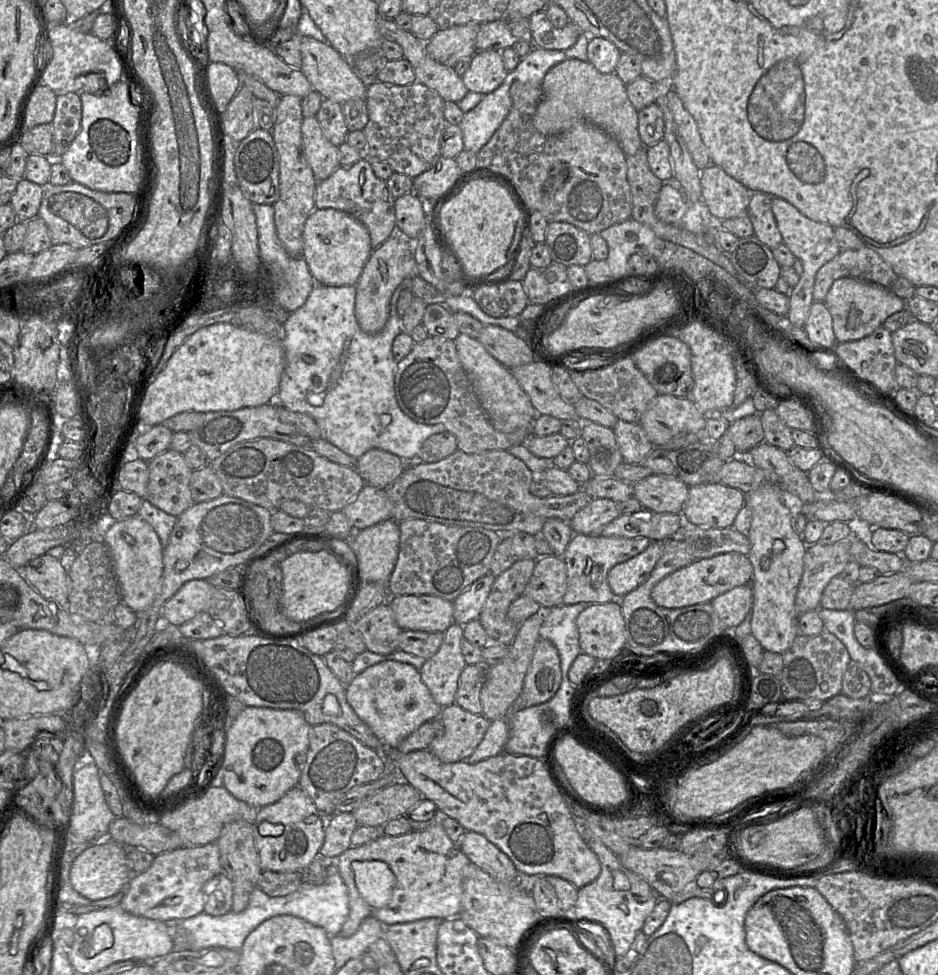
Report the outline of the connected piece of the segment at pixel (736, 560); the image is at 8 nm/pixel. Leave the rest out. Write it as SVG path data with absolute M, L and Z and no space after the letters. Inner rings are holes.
M738 552L722 553L710 558L695 560L666 576L653 587L651 598L656 605L668 609L710 603L735 587L750 584L752 575L753 566L748 556Z

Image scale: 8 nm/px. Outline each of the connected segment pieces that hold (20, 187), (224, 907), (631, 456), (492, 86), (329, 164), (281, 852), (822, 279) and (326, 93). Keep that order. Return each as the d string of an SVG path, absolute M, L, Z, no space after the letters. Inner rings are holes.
M24 177L18 181L16 191L9 203L13 206L19 222L28 222L38 216L43 189L43 186Z
M221 872L207 881L203 887L206 897L204 912L212 916L220 916L231 911L233 902L232 881Z
M618 419L613 431L624 462L639 464L654 448L639 423Z
M482 50L471 57L462 80L468 91L485 95L497 89L507 73L501 51Z
M316 116L303 118L301 135L303 151L316 180L328 178L340 167L338 147L326 139Z
M299 785L291 788L277 802L260 808L253 824L253 839L259 854L262 871L305 871L323 845L326 819L327 817L319 812L312 799ZM264 821L283 825L282 833L278 836L262 836L259 833L259 828Z
M863 245L857 250L840 251L837 256L817 271L813 287L814 301L824 302L832 283L842 277L853 277L873 282L906 301L915 295L915 286L911 282L898 275L873 249Z
M301 37L302 65L300 70L323 99L329 99L340 104L353 99L365 99L367 85L361 80L353 67L329 43L321 43L312 37Z

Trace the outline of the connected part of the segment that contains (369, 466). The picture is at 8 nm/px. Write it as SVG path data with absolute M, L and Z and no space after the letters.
M373 448L357 459L355 469L366 485L387 489L405 470L405 461L393 453Z

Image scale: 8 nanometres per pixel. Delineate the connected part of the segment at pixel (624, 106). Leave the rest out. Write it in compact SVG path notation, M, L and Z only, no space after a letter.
M567 58L546 73L541 87L542 98L534 115L534 126L541 134L560 134L578 121L587 121L614 137L626 157L644 147L638 132L638 111L615 73L603 74L588 61Z

